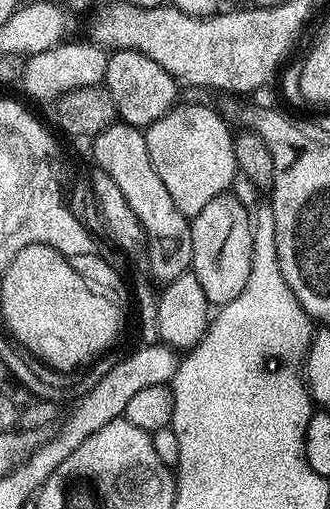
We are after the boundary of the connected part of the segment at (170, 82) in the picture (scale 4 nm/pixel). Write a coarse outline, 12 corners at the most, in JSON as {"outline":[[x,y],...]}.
{"outline":[[112,50],[105,85],[116,116],[146,129],[180,88],[145,53]]}

